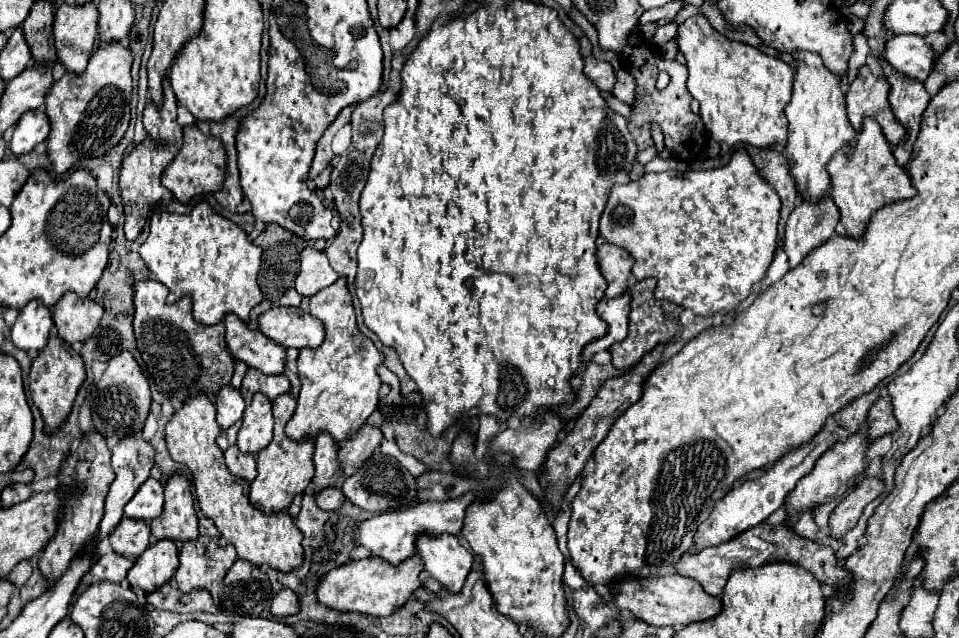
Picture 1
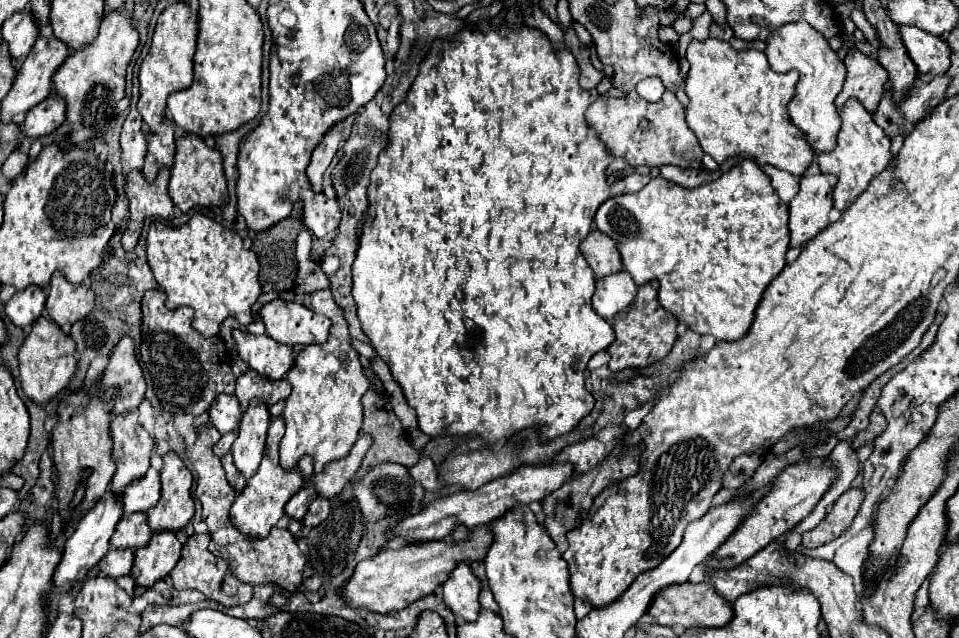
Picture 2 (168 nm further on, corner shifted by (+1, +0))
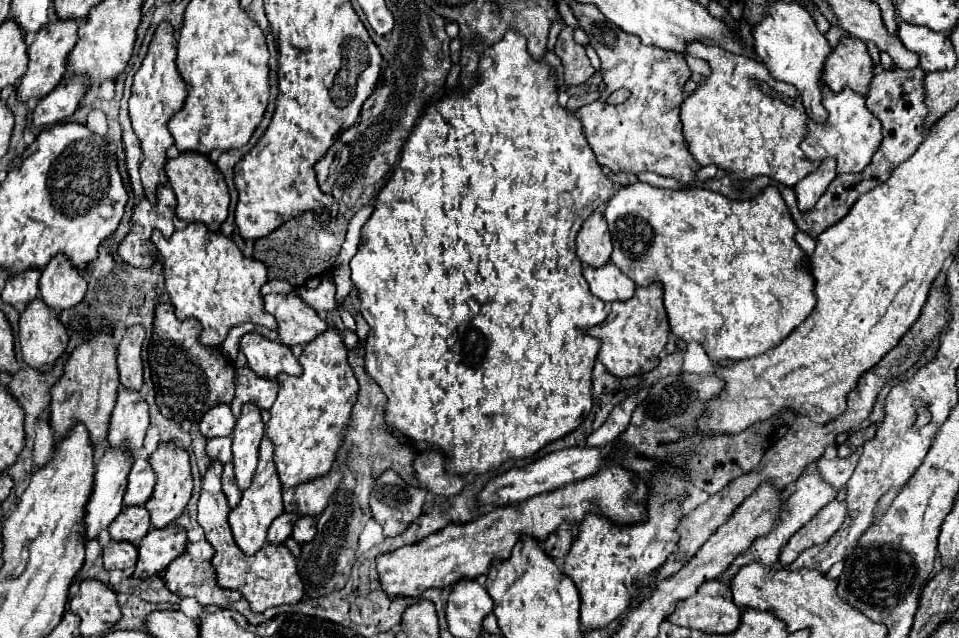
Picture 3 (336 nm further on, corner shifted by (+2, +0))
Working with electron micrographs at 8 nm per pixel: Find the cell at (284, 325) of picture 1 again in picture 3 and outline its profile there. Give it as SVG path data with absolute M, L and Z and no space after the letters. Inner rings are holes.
M268 294L264 296L264 308L278 322L280 342L290 348L312 342L328 328L316 310L294 294Z

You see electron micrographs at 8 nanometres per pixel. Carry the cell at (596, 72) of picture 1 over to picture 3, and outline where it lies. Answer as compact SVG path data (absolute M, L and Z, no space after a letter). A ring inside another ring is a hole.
M566 26L560 36L558 42L554 46L554 52L560 56L562 66L564 66L564 82L570 84L584 84L592 74L594 68L584 52L584 46L580 46L578 42L574 42L572 36L572 28Z

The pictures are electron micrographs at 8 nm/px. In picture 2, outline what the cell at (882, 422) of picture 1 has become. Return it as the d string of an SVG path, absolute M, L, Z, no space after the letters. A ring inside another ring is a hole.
M875 410L875 412L871 414L871 422L869 422L869 426L853 438L853 444L851 444L851 446L857 450L857 448L861 448L863 444L873 442L873 440L875 440L875 438L885 430L885 426L887 426L885 416L883 416L879 410Z

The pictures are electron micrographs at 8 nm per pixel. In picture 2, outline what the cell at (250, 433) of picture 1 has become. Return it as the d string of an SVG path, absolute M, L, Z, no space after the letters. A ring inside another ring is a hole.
M251 400L247 412L241 418L237 440L231 448L235 468L245 478L251 478L259 468L259 462L265 452L265 436L267 436L269 422L271 416L267 406L261 400Z

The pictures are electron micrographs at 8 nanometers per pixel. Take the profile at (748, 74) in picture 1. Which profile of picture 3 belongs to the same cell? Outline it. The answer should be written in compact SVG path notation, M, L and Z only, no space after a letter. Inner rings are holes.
M690 42L686 44L686 52L702 58L710 66L710 74L680 106L684 136L700 166L716 164L720 170L728 170L734 180L764 174L790 188L816 172L818 164L808 160L800 150L800 142L808 136L808 116L800 94L792 84L772 78L760 60L732 54L718 46ZM760 84L768 84L780 96L768 96ZM782 96L790 98L792 104L786 104Z

